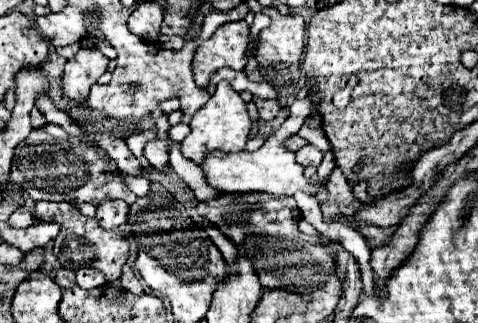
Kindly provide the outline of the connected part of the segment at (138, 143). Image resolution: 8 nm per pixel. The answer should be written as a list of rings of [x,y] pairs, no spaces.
[[[153,126],[149,130],[145,130],[142,133],[134,134],[125,139],[126,144],[130,151],[136,156],[139,160],[141,160],[142,168],[148,169],[149,163],[143,156],[143,148],[147,142],[152,141],[157,136],[157,127]]]

